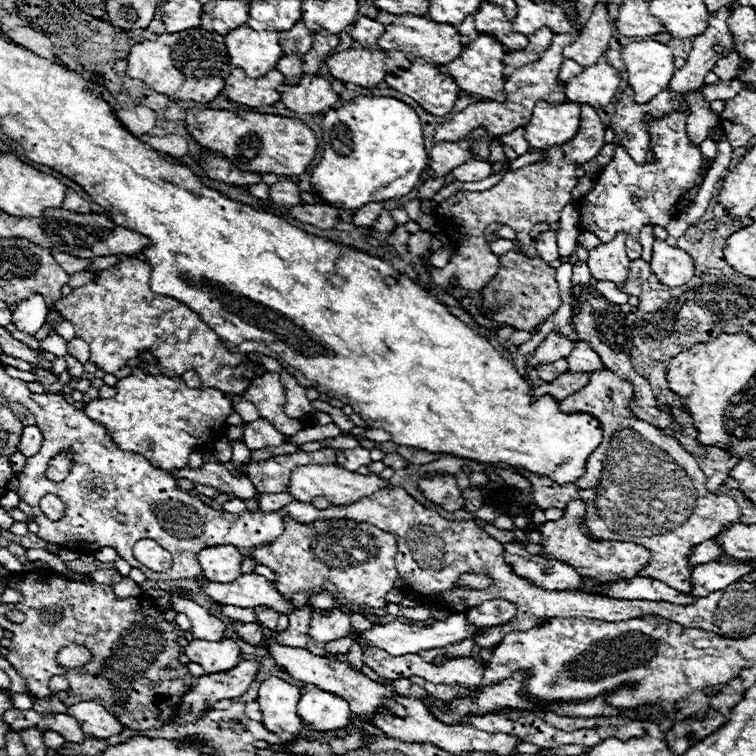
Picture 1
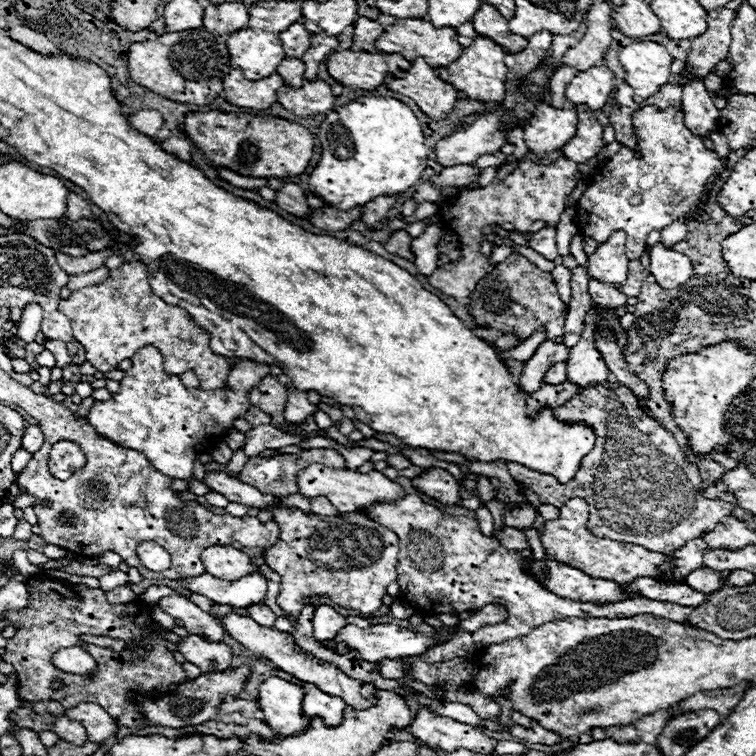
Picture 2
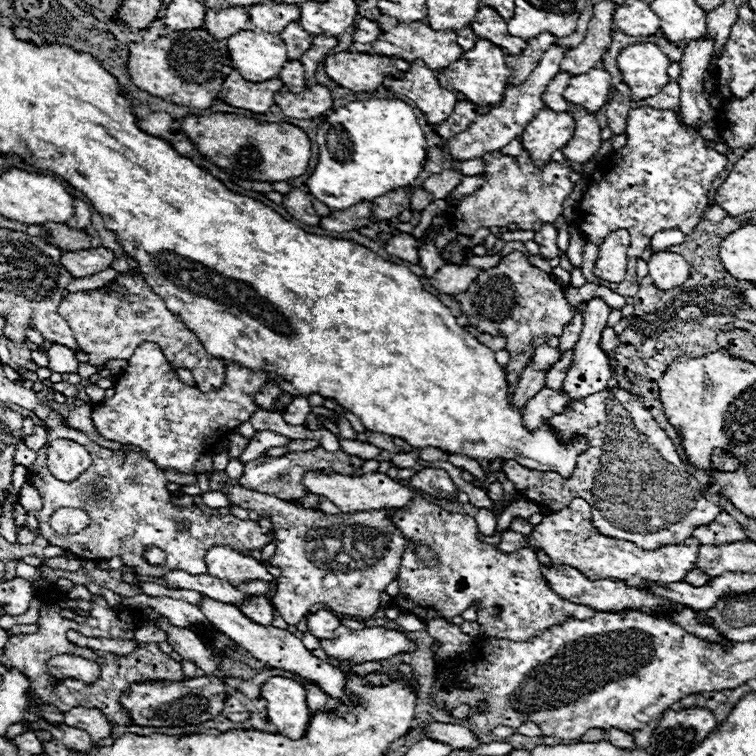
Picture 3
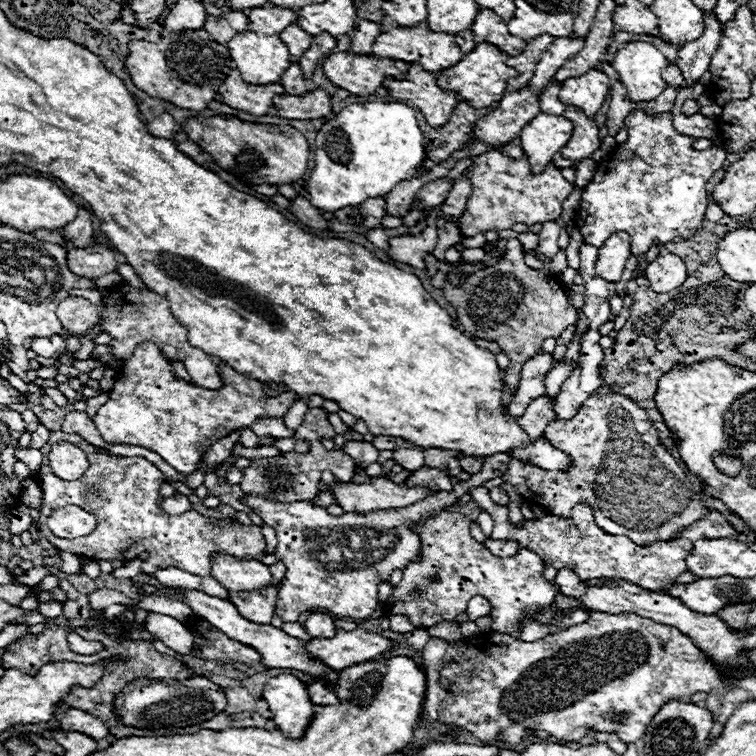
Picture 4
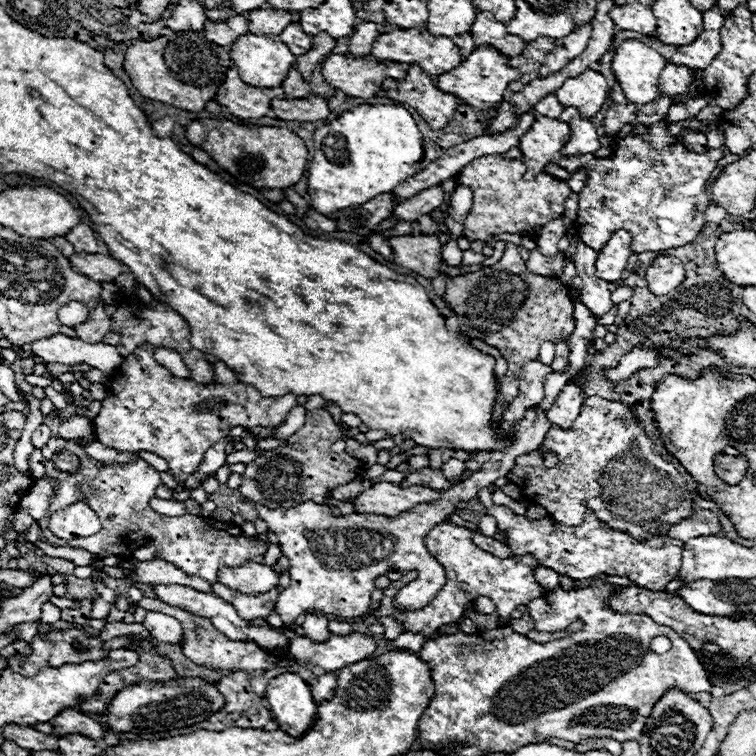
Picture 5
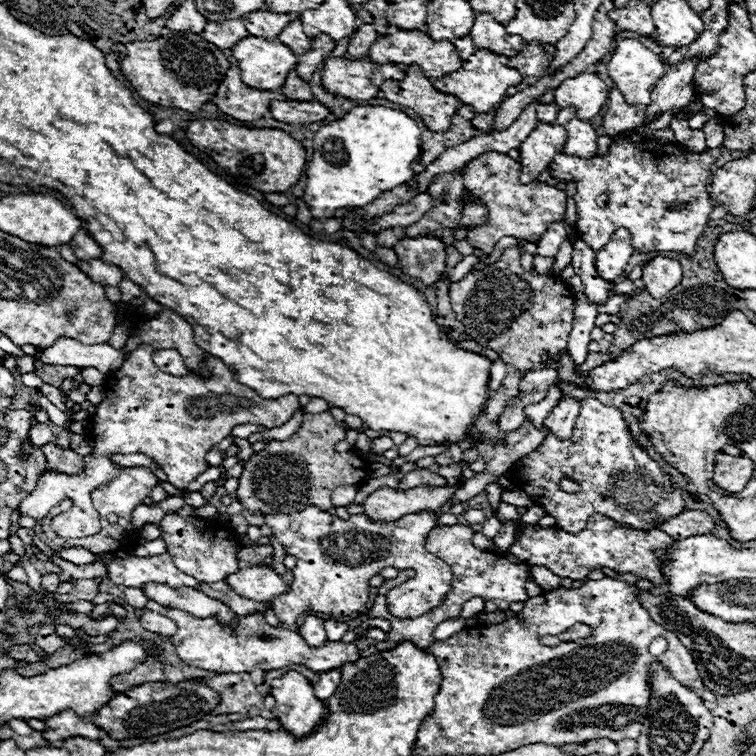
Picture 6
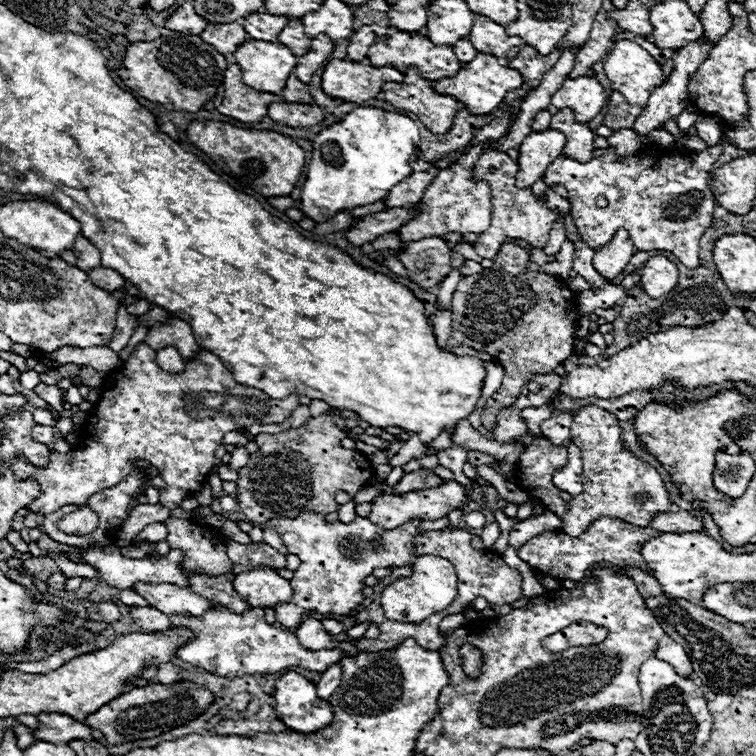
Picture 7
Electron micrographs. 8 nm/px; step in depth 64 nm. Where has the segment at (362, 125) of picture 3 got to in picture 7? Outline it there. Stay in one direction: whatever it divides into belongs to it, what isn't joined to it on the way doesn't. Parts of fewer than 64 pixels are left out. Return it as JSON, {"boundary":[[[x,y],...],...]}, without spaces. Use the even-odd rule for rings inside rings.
{"boundary":[[[358,106],[344,120],[324,128],[312,142],[312,160],[302,186],[302,212],[314,222],[326,222],[336,212],[382,200],[388,190],[408,178],[418,160],[420,130],[404,114],[376,106]]]}

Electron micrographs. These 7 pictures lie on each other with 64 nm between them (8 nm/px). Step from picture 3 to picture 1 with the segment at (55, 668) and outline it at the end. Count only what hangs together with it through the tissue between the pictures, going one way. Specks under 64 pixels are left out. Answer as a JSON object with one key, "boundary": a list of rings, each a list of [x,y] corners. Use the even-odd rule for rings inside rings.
{"boundary":[[[76,644],[66,646],[66,648],[60,650],[60,654],[58,654],[58,662],[64,664],[66,668],[78,668],[80,664],[86,664],[90,658],[92,658],[90,652],[88,652],[84,646],[76,646]]]}

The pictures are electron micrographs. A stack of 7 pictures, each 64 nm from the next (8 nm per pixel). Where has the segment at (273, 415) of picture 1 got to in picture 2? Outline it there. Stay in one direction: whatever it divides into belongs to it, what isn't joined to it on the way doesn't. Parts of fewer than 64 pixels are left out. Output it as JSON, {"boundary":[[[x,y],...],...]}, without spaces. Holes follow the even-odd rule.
{"boundary":[[[268,374],[264,380],[248,392],[248,400],[252,406],[258,406],[262,412],[272,416],[274,426],[286,426],[284,404],[286,404],[286,388],[278,382],[276,376]]]}

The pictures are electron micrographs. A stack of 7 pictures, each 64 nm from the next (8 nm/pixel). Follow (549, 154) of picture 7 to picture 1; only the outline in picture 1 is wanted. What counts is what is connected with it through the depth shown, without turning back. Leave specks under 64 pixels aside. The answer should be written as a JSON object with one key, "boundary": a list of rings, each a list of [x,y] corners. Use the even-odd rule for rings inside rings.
{"boundary":[[[538,100],[532,110],[532,118],[528,122],[526,140],[536,150],[546,150],[556,144],[564,144],[576,136],[580,126],[580,104],[562,102],[548,104]]]}

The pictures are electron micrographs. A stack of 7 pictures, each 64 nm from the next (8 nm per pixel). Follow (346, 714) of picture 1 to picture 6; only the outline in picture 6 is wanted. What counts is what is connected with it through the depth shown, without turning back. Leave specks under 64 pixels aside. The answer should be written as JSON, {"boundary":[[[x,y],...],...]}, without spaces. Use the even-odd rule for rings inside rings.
{"boundary":[[[322,672],[320,674],[320,680],[314,684],[314,696],[318,700],[326,700],[334,694],[334,690],[338,688],[340,684],[340,672]]]}

